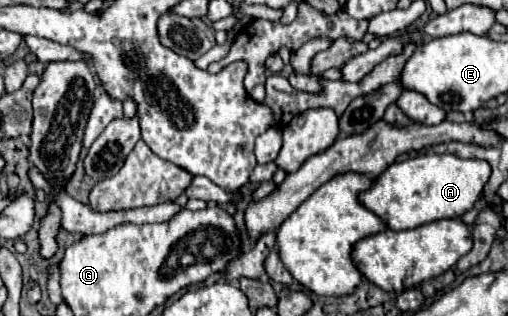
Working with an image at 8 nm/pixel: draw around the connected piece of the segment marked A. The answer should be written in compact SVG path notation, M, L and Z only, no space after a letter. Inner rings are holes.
M425 153L387 167L375 179L375 185L361 193L359 199L369 211L381 217L389 229L415 229L425 223L455 219L467 213L481 199L489 173L489 163L481 159L461 159L453 153Z

